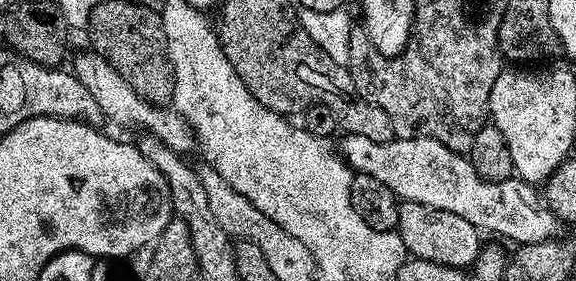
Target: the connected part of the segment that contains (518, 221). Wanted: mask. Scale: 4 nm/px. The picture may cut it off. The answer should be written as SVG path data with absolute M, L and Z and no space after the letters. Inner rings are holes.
M349 133L341 136L342 147L340 146L341 158L357 174L376 177L378 181L388 185L392 193L398 196L399 200L408 203L423 203L432 209L444 209L448 213L456 213L458 217L464 217L464 221L472 221L472 225L478 228L479 232L491 231L502 239L511 239L514 245L524 243L543 243L545 239L553 239L559 234L560 221L546 208L545 198L538 195L531 184L517 177L505 179L504 181L488 181L482 179L480 173L471 165L465 154L448 149L440 145L435 139L389 139L387 143L380 141L368 141L368 137L360 137Z

